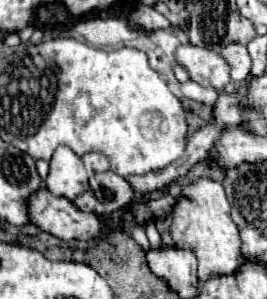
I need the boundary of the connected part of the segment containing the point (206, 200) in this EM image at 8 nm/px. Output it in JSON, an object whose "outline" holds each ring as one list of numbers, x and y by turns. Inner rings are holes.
{"outline":[[198,179,186,185,172,213,172,241,180,249,188,249,198,259,198,279,204,283,210,275,232,273,240,265,240,233,230,217,230,203,224,187,210,179]]}

